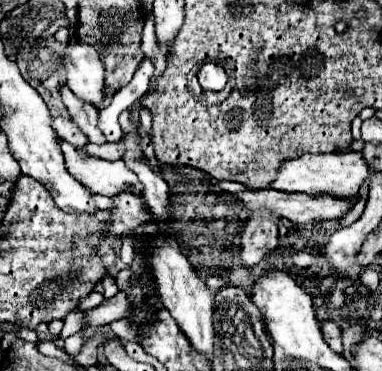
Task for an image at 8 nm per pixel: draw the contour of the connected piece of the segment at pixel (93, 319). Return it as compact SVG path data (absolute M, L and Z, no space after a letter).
M119 291L115 297L105 299L99 307L85 311L85 325L105 327L113 321L129 317L129 311L133 311L133 307L129 307L127 295L123 291Z

